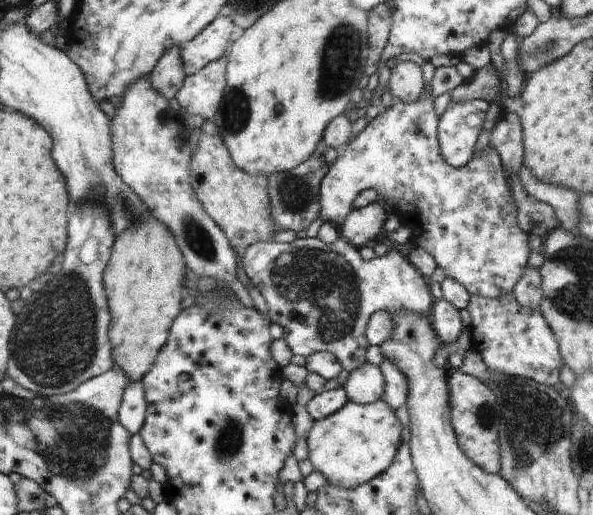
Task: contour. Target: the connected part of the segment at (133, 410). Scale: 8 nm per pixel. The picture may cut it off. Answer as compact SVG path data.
M142 381L128 384L118 410L119 421L130 435L140 432L146 415L146 400Z

